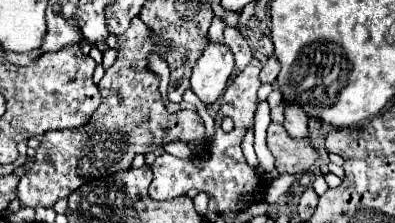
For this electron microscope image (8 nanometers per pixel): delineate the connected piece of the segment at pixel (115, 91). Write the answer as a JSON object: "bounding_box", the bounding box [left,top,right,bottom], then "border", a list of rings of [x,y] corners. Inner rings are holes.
{"bounding_box":[18,17,204,207],"border":[[[134,17],[130,27],[118,35],[118,57],[98,83],[102,103],[88,123],[78,129],[48,131],[42,135],[32,169],[18,181],[18,199],[24,207],[52,207],[58,199],[68,197],[92,179],[126,171],[138,153],[146,155],[170,141],[190,143],[204,137],[204,123],[196,111],[168,113],[162,105],[158,75],[148,67],[148,57],[154,53],[164,59],[168,43],[152,37],[146,23]]]}

